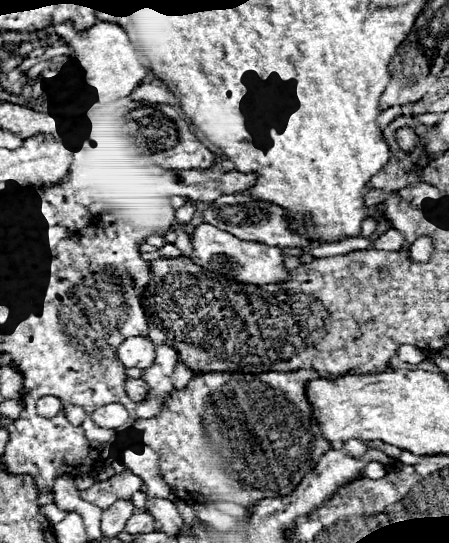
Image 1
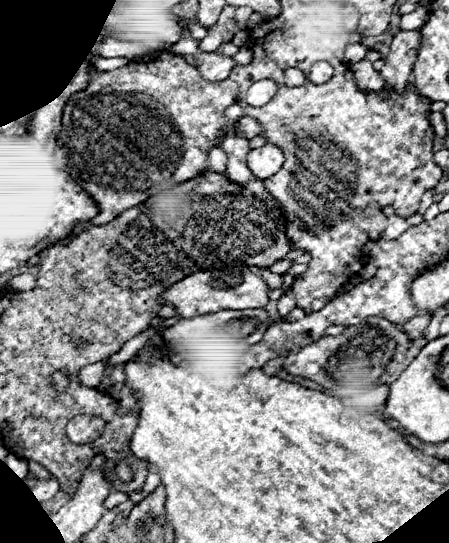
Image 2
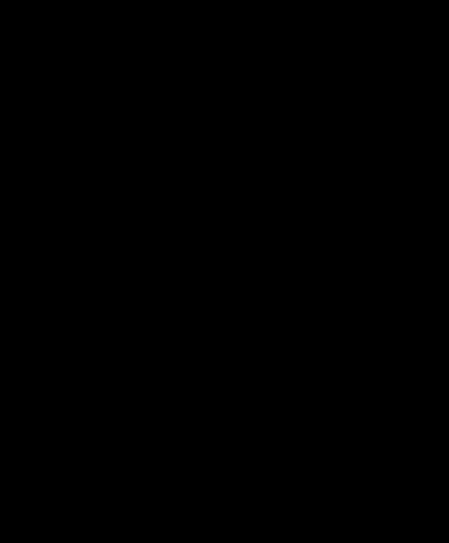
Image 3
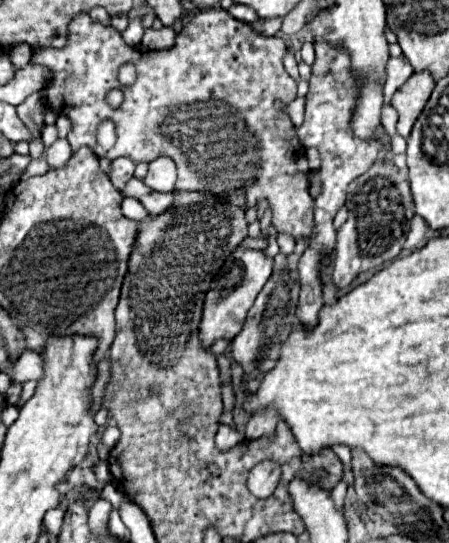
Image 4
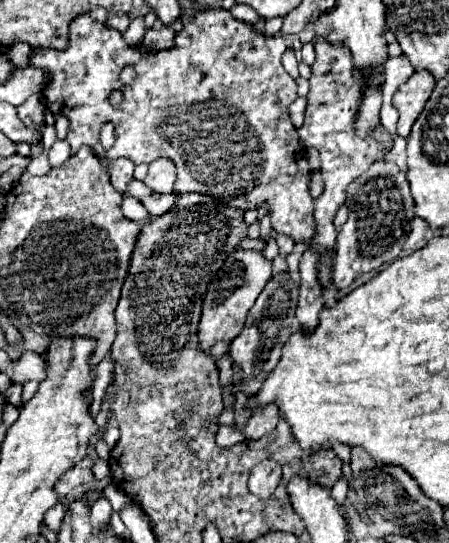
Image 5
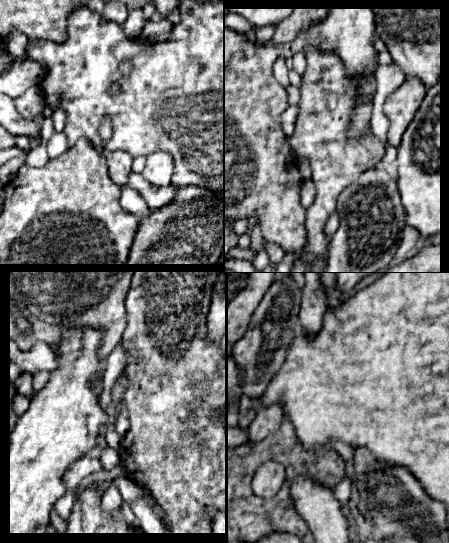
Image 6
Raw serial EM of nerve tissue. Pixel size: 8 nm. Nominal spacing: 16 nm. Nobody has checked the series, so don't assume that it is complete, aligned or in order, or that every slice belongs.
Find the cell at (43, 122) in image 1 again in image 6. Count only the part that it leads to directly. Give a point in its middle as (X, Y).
(401, 108)

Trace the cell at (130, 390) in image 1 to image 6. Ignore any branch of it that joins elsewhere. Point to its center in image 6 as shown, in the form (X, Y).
(120, 164)

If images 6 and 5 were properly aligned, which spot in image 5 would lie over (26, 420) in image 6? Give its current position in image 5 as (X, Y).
(16, 430)

